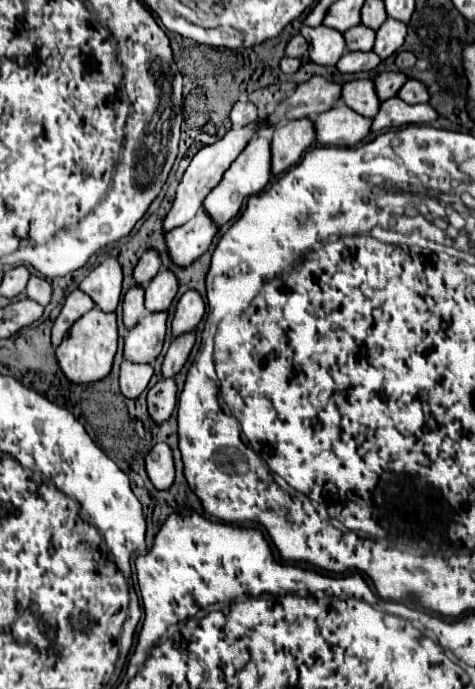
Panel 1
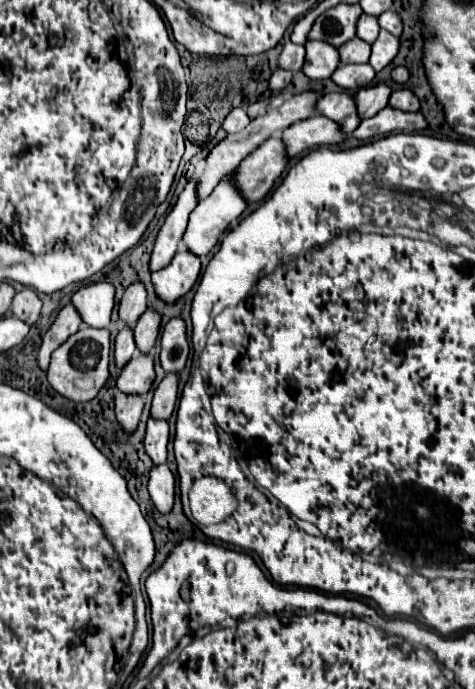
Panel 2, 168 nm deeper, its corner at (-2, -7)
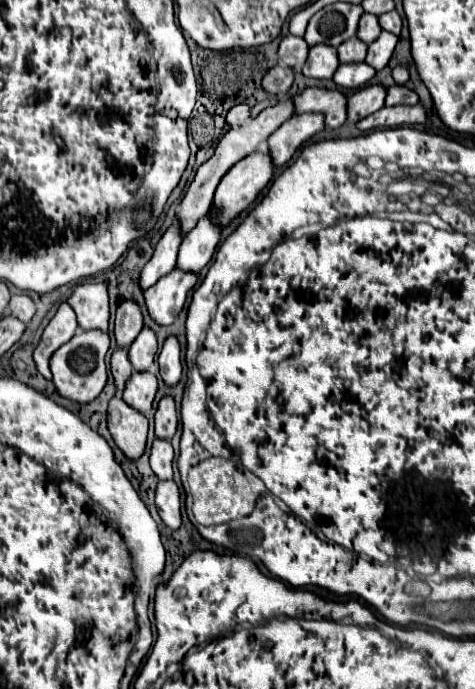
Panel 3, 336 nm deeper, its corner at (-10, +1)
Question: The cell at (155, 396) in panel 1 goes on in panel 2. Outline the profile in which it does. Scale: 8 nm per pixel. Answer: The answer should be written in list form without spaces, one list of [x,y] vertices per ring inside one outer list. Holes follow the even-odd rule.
[[[150,418],[148,428],[146,428],[146,452],[152,458],[154,464],[164,464],[166,462],[166,444],[168,444],[168,420],[160,418]]]

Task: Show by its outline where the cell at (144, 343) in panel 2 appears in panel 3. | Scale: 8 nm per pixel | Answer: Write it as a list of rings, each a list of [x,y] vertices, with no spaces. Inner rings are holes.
[[[144,328],[138,338],[134,340],[134,344],[128,350],[128,360],[132,364],[132,368],[136,372],[148,372],[152,370],[152,364],[156,360],[158,354],[158,342],[156,342],[156,334],[148,328]]]

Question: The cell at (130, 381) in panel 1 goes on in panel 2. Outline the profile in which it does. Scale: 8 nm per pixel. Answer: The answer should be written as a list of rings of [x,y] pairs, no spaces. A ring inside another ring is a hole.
[[[116,392],[114,402],[116,402],[118,422],[124,426],[124,430],[132,432],[140,422],[140,414],[144,408],[144,396],[140,396],[140,394],[130,396],[126,392]]]

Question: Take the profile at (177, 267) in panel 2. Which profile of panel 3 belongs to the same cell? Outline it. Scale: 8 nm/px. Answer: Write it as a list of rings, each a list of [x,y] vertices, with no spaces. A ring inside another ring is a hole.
[[[172,270],[168,276],[160,278],[152,288],[144,292],[148,316],[158,326],[170,326],[180,314],[188,292],[194,288],[196,280],[198,276],[180,270]]]

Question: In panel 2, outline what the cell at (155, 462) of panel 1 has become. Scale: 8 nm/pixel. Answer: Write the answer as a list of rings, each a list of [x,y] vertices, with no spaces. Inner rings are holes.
[[[168,464],[152,466],[150,480],[148,480],[148,492],[150,492],[150,498],[156,504],[156,508],[164,514],[172,510],[174,486],[176,486],[176,478],[174,478],[172,470],[168,468]]]

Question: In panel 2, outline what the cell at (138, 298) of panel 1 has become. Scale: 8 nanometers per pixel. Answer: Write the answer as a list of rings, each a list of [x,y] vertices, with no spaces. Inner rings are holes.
[[[122,324],[118,336],[116,336],[116,350],[114,350],[114,358],[116,358],[116,366],[118,370],[136,354],[136,342],[134,342],[134,330],[130,324]]]

